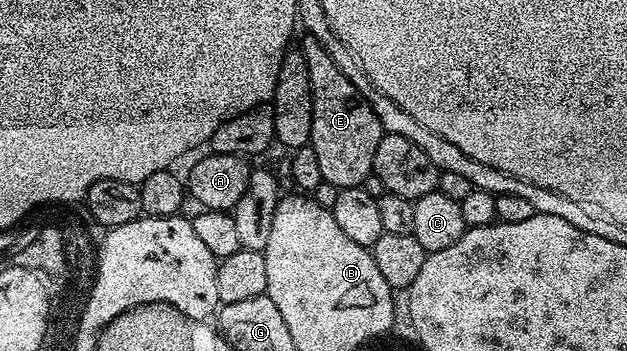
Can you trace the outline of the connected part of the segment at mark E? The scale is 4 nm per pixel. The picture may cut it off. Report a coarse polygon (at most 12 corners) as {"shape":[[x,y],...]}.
{"shape":[[305,35],[310,146],[322,178],[359,188],[385,134],[370,102]]}

